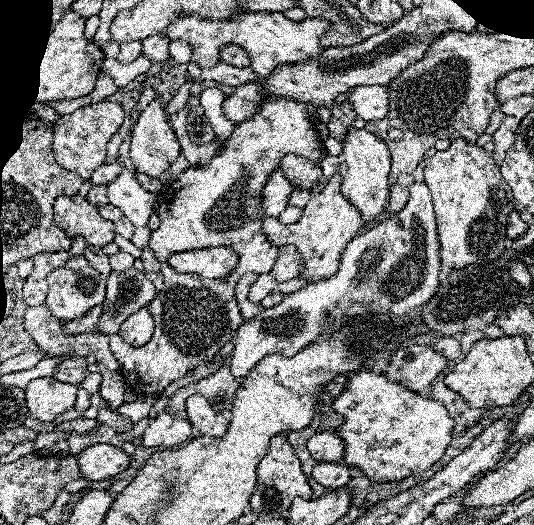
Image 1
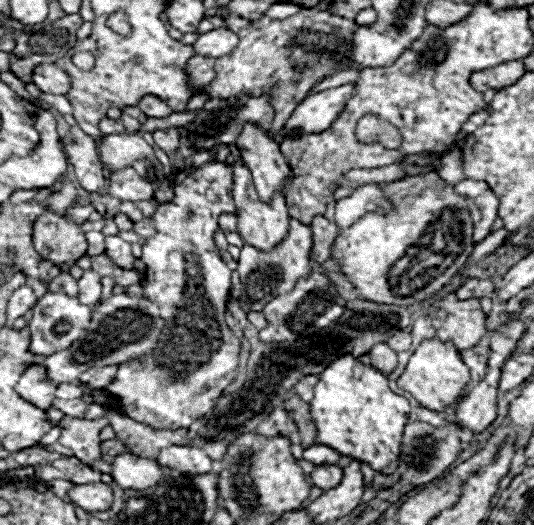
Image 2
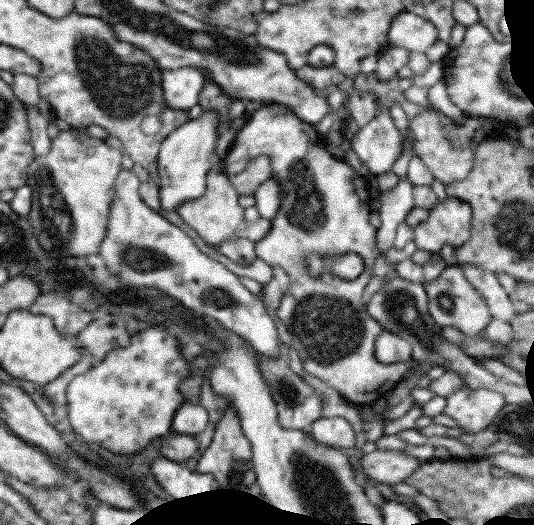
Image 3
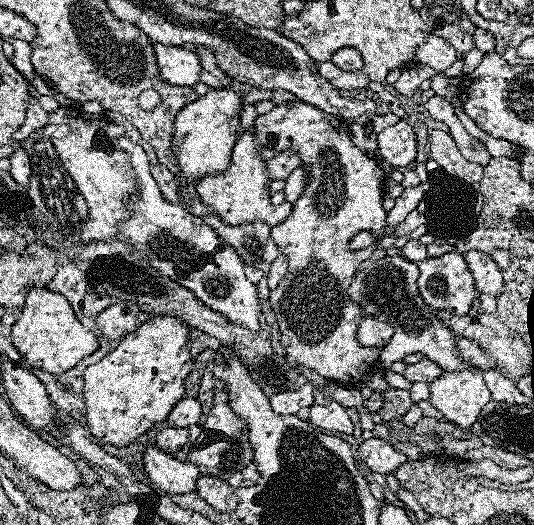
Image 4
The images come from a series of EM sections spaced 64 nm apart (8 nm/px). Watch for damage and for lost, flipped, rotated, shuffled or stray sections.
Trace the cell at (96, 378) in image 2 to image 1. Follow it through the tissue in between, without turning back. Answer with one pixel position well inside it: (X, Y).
(139, 328)

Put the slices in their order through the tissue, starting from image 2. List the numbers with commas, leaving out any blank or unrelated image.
2, 4, 3, 1

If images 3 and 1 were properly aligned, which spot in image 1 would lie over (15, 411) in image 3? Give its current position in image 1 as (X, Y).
(500, 438)

